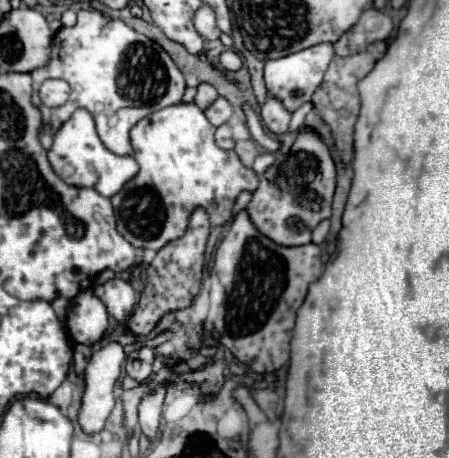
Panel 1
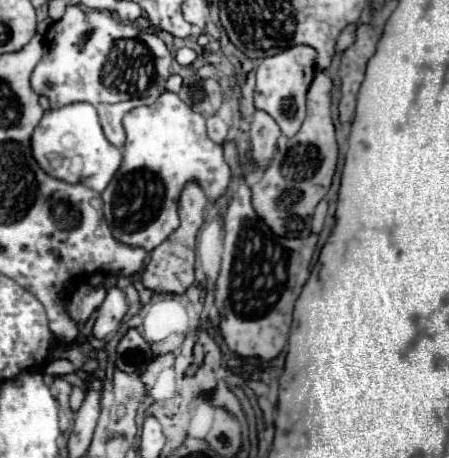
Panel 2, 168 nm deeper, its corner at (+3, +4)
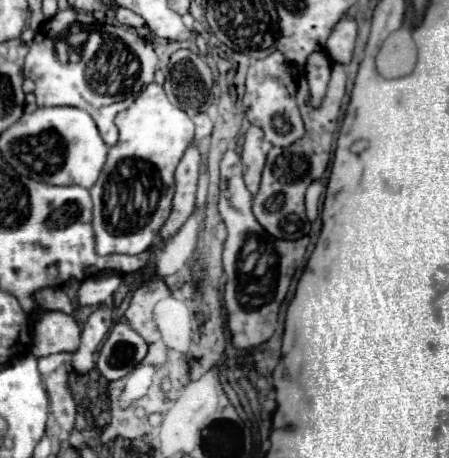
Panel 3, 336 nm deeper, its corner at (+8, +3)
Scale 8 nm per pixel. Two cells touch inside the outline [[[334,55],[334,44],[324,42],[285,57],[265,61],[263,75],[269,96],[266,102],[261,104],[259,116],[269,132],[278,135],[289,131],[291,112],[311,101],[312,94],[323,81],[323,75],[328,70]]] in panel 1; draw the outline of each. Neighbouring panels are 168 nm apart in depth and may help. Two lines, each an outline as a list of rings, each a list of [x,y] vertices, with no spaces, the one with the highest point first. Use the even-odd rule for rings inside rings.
[[[324,42],[285,57],[265,61],[263,75],[269,96],[281,99],[289,112],[296,111],[298,107],[311,101],[312,94],[323,81],[323,75],[334,55],[334,44]]]
[[[268,96],[266,102],[261,104],[259,116],[269,132],[278,135],[289,131],[291,112],[285,108],[284,103],[278,97]]]

